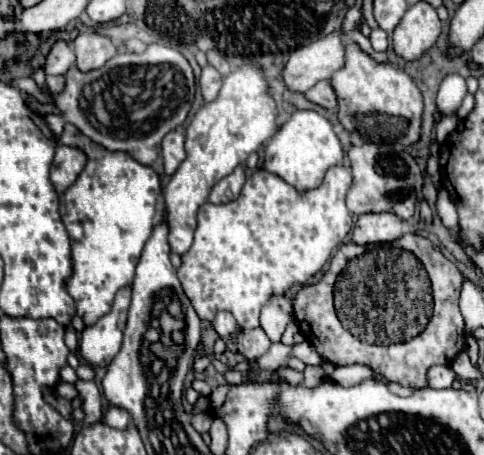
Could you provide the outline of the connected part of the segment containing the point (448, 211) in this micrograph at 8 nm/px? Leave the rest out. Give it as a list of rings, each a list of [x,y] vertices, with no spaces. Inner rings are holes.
[[[440,188],[440,190],[438,190],[438,196],[436,196],[436,212],[438,212],[438,216],[442,218],[442,224],[450,230],[450,234],[456,236],[456,232],[458,232],[456,206],[454,206],[450,194],[446,192],[446,188]]]

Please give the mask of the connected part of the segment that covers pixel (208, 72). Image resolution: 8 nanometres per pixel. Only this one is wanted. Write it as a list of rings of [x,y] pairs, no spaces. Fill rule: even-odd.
[[[212,66],[202,68],[202,76],[200,76],[200,88],[202,88],[204,102],[212,102],[212,100],[218,96],[220,86],[222,86],[222,76],[218,74],[218,70],[216,70],[216,68],[212,68]]]

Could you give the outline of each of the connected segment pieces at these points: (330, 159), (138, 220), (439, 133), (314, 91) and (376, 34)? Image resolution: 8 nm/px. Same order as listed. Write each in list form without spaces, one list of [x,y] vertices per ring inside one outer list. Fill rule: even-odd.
[[[312,110],[294,112],[292,118],[280,126],[276,136],[266,144],[266,160],[264,170],[278,174],[282,180],[292,184],[296,190],[304,192],[308,188],[316,188],[322,184],[322,178],[330,166],[342,164],[342,144],[332,130],[332,124]]]
[[[70,123],[64,126],[58,142],[72,148],[76,146],[86,154],[82,174],[60,196],[60,216],[72,238],[74,272],[68,280],[68,292],[76,302],[78,316],[86,326],[92,326],[110,312],[114,294],[134,280],[134,268],[152,234],[160,178],[150,166],[138,164],[132,156],[100,148],[100,144],[88,140]]]
[[[456,114],[444,116],[444,118],[438,122],[438,126],[436,126],[436,140],[438,140],[438,142],[444,142],[446,136],[456,130],[456,124],[458,124],[458,116],[456,116]]]
[[[322,80],[318,82],[316,86],[312,86],[308,92],[306,92],[306,98],[318,106],[324,106],[328,110],[336,110],[338,106],[338,100],[336,100],[336,92],[334,88],[330,86],[330,80]]]
[[[376,28],[376,30],[370,34],[370,42],[372,42],[374,50],[386,52],[386,48],[388,48],[388,32],[384,32],[382,28]]]

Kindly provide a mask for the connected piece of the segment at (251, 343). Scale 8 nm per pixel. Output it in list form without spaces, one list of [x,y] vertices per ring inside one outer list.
[[[252,328],[252,330],[242,330],[236,336],[236,346],[238,352],[248,358],[248,360],[258,360],[268,348],[270,348],[270,340],[266,336],[266,332],[262,328]]]

